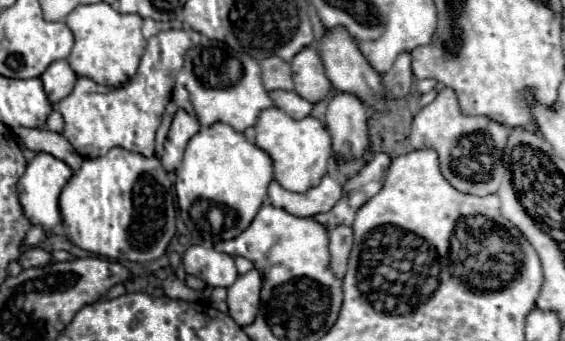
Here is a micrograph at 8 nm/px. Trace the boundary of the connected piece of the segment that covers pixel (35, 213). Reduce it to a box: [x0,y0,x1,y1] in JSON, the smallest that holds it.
[16,153,72,231]

